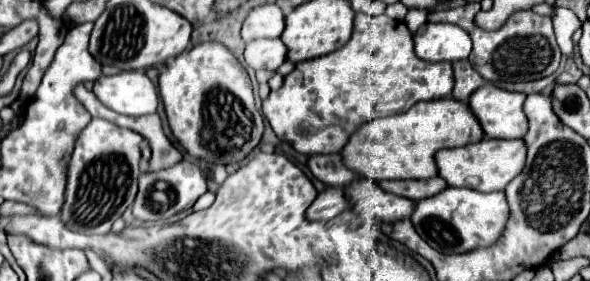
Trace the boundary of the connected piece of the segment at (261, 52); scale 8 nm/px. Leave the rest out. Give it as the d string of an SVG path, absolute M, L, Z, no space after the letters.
M260 38L246 44L244 58L246 64L254 70L278 70L278 66L286 60L288 48L280 38Z

